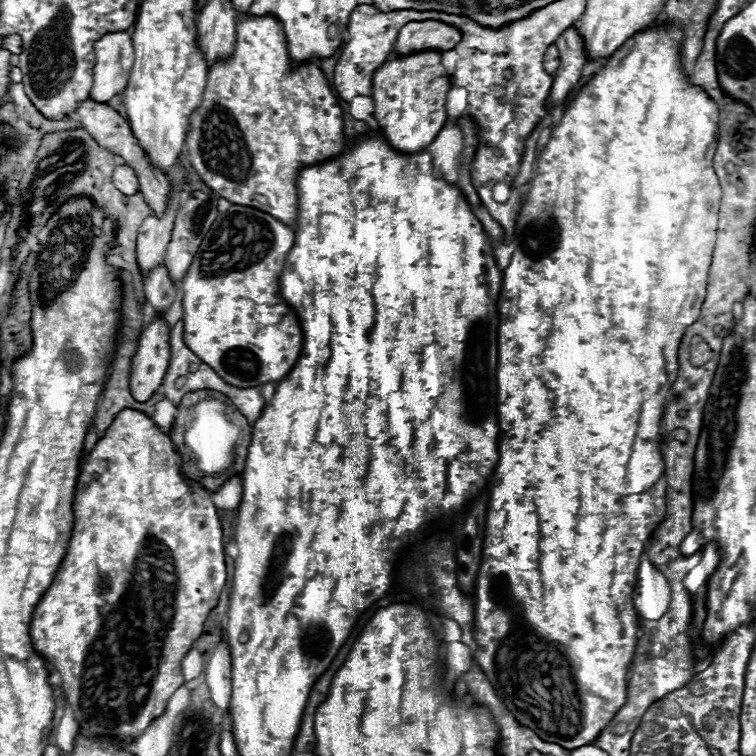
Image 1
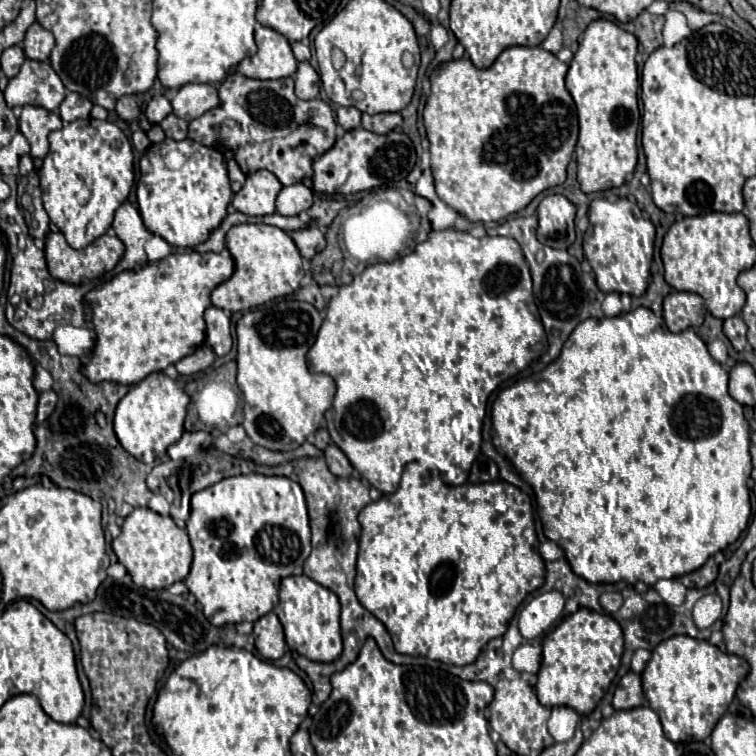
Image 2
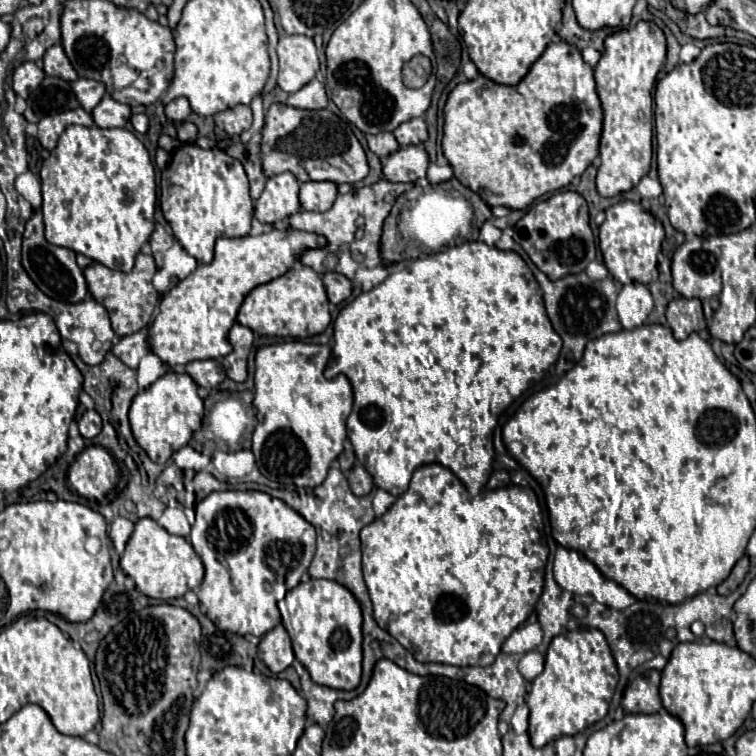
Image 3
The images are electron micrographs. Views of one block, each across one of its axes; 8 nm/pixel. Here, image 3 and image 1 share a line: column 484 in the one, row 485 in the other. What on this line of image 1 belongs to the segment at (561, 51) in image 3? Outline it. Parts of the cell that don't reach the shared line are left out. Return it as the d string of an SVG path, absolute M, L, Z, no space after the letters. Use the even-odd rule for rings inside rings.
M132 408L120 410L84 462L74 494L74 528L64 556L64 566L62 564L58 566L52 584L36 604L30 622L30 636L32 636L34 650L40 652L46 660L50 660L60 672L66 700L74 708L74 718L80 724L84 736L118 736L122 740L138 738L148 728L152 718L160 716L166 710L168 698L176 692L176 688L184 684L180 662L192 648L194 640L198 640L198 636L202 634L202 624L208 612L218 604L218 596L226 584L226 562L224 562L226 552L224 552L222 538L224 538L222 524L218 518L218 510L210 500L210 492L202 488L198 482L186 478L186 474L182 472L182 456L180 452L174 450L170 436L164 434L148 414Z

